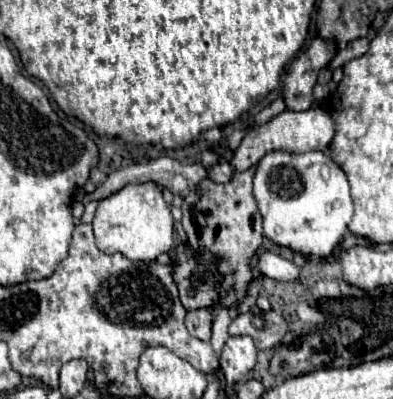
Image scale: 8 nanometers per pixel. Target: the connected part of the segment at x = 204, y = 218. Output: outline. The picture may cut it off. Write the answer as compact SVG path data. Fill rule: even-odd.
M255 166L247 172L237 172L231 182L215 184L213 180L199 182L185 198L183 198L183 230L187 232L187 240L193 248L203 246L219 256L219 272L225 276L223 284L219 286L221 302L217 308L237 304L247 290L247 284L253 278L251 272L251 256L259 250L263 242L263 228L261 228L261 214L257 210L253 198L253 174Z

